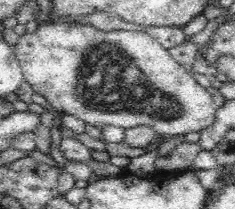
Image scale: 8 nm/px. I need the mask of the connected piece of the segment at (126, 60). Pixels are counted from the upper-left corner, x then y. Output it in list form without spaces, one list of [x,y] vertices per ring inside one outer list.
[[[73,18],[67,19],[65,22],[53,22],[46,24],[39,24],[37,29],[33,33],[25,32],[18,37],[16,44],[16,57],[21,65],[22,74],[24,75],[24,81],[29,83],[34,93],[43,95],[50,105],[61,114],[73,115],[77,119],[84,121],[86,124],[93,127],[105,127],[105,125],[115,125],[117,127],[124,127],[126,130],[138,125],[149,125],[157,134],[161,136],[168,135],[169,137],[182,137],[191,133],[192,131],[201,131],[206,127],[209,127],[214,121],[216,116],[217,106],[213,102],[211,93],[205,90],[205,87],[201,86],[193,74],[189,74],[184,67],[179,65],[177,61],[174,61],[169,55],[169,51],[165,50],[165,46],[155,41],[155,38],[151,37],[147,32],[133,31],[133,30],[112,30],[104,31],[97,29],[91,25],[82,25],[79,22],[73,20]]]

